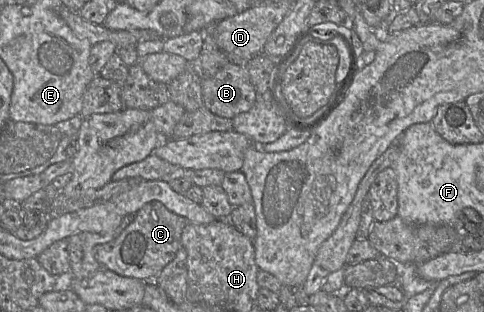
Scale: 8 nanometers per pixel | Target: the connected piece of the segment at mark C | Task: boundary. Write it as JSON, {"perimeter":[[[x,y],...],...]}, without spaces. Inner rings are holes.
{"perimeter":[[[161,202],[146,203],[133,221],[113,241],[95,247],[95,259],[101,265],[122,277],[153,281],[170,263],[181,247],[181,235],[188,219],[168,210]]]}

